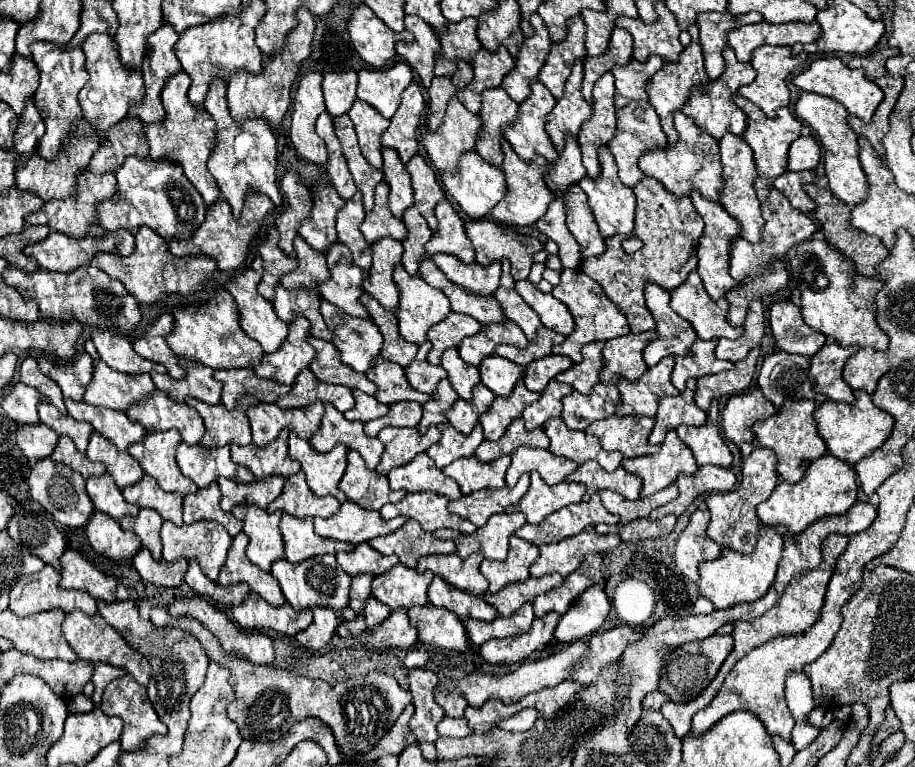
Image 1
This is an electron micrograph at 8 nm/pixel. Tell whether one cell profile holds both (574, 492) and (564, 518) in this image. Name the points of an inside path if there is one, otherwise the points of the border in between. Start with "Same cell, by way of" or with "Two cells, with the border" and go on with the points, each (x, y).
Two cells, with the border (527, 523), (539, 525), (551, 513), (556, 513), (567, 505), (583, 501)

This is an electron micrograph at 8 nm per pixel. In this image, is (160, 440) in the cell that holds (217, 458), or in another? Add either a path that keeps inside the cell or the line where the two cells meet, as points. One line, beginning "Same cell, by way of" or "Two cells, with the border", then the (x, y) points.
Two cells, with the border (182, 442), (177, 447), (177, 463), (181, 468), (181, 473), (183, 473), (183, 475), (185, 477), (188, 477), (191, 481), (194, 481), (200, 488)

